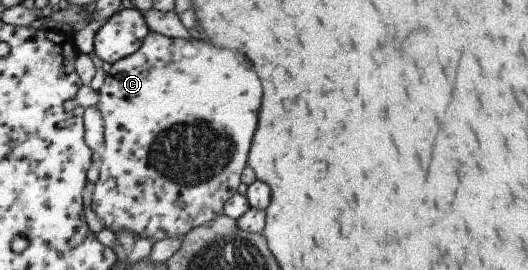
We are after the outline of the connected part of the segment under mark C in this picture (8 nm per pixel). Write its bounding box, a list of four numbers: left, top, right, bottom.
[91,31,261,243]

